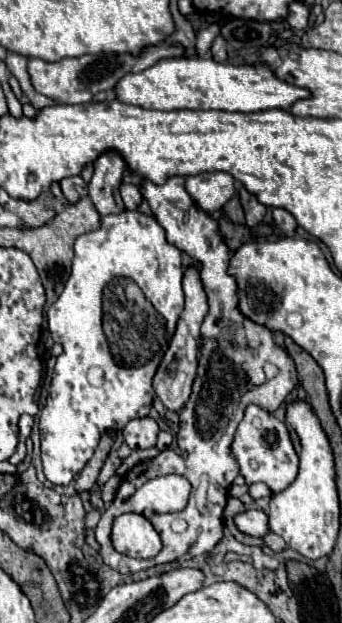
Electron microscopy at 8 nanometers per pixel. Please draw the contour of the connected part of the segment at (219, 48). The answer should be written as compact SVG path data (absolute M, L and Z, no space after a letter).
M218 35L212 43L212 57L216 61L226 61L226 41L222 35Z

